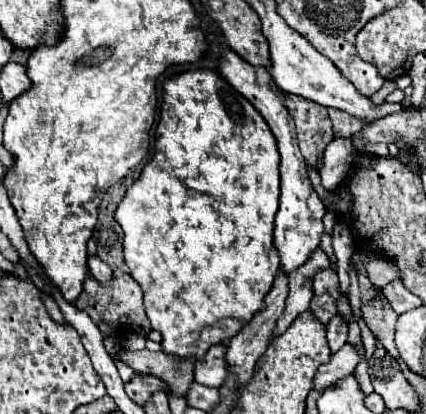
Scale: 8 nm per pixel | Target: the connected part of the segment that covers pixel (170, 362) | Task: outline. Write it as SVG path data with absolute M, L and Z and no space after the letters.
M147 349L131 353L131 351L123 351L121 359L131 365L137 373L149 373L155 375L159 379L163 379L171 391L179 397L185 395L185 387L189 387L189 383L193 381L193 363L195 359L179 359L175 355L167 355L163 351L151 353Z

